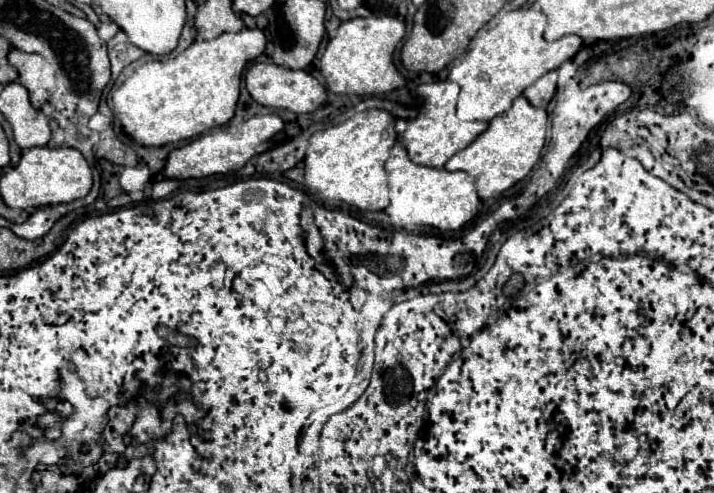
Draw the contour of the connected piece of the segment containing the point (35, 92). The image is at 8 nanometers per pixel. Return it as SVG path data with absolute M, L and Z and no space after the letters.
M16 48L10 50L8 60L20 74L18 82L28 88L32 106L40 108L56 88L54 68L40 54L26 54Z

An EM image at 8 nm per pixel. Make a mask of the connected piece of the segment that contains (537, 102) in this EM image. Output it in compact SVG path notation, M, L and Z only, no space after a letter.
M552 70L548 74L544 74L540 80L536 80L530 88L524 90L524 98L528 98L528 102L532 106L538 106L538 108L546 108L548 102L554 98L556 94L556 78L558 78L558 72Z

